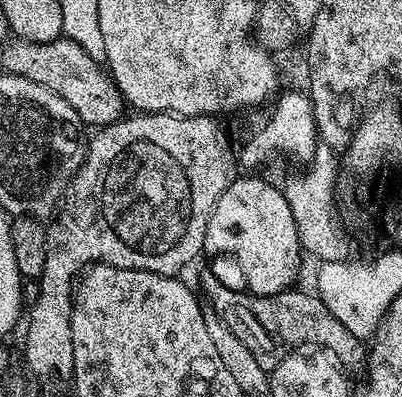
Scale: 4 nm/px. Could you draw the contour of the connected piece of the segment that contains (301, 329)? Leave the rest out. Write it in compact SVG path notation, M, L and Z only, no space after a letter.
M206 272L202 276L202 292L201 295L206 295L205 303L209 307L216 310L216 314L224 319L224 314L230 304L244 304L246 308L256 308L258 306L258 316L268 316L268 342L270 342L270 350L272 350L272 342L276 332L278 334L288 334L290 338L290 326L298 326L298 336L306 338L306 346L313 346L317 340L330 340L330 348L335 349L337 357L340 358L342 367L346 369L347 373L358 374L365 373L366 365L368 363L368 348L367 345L360 339L356 338L355 334L347 329L332 314L331 310L325 306L321 298L313 291L298 292L299 290L287 290L285 292L277 292L274 296L258 296L258 304L254 302L252 306L252 294L249 291L241 290L237 292L234 288L229 288L222 280L217 280L212 273Z

